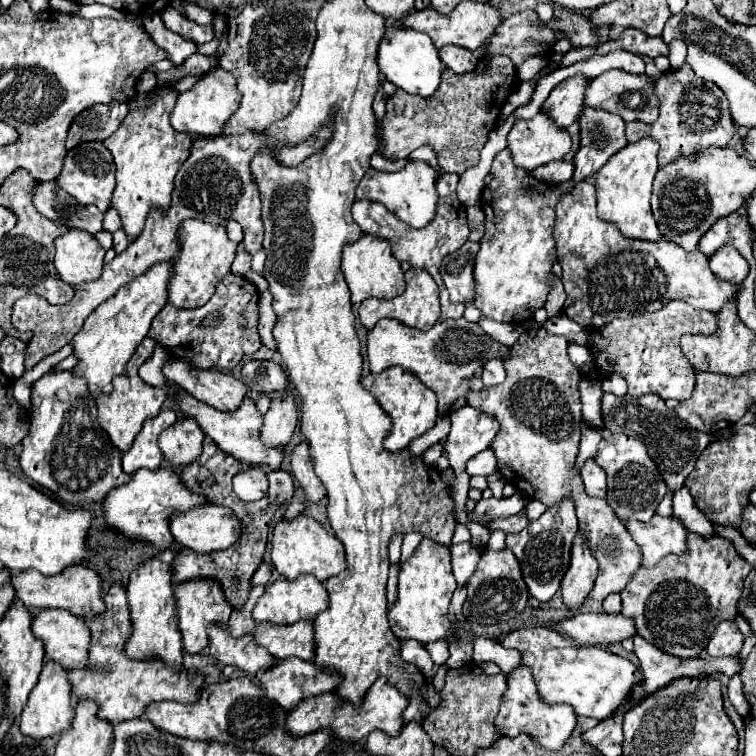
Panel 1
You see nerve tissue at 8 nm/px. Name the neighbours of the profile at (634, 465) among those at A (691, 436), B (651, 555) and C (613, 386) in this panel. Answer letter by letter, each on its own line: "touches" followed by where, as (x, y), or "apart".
A: touches (646, 450)
B: touches (640, 520)
C: apart

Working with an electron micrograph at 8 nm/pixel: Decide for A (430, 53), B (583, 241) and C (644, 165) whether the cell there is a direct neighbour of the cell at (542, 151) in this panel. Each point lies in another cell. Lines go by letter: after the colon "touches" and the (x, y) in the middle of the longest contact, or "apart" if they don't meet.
A: apart
B: apart
C: apart

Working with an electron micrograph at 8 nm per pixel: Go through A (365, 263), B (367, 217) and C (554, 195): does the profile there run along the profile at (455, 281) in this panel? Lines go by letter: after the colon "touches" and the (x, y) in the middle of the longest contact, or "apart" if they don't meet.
A: apart
B: touches (444, 281)
C: touches (473, 272)

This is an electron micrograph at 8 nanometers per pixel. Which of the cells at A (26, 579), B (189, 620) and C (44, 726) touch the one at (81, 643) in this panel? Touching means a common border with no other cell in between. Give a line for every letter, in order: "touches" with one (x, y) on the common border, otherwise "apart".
A: touches (58, 608)
B: apart
C: touches (58, 664)

